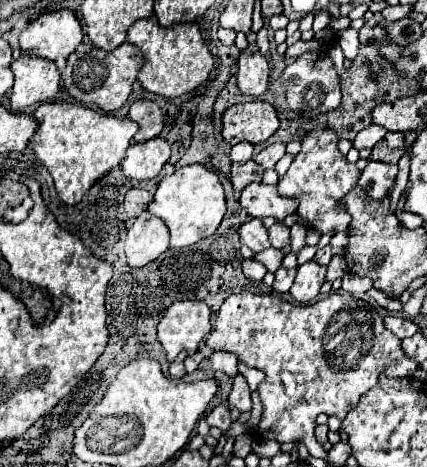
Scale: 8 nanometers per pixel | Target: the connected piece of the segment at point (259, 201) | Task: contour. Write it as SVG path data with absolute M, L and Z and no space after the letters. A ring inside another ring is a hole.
M249 184L241 192L239 202L249 212L249 216L255 218L273 216L275 220L283 220L285 216L297 210L297 202L293 202L293 198L283 198L277 192L277 186L265 186L265 184Z

